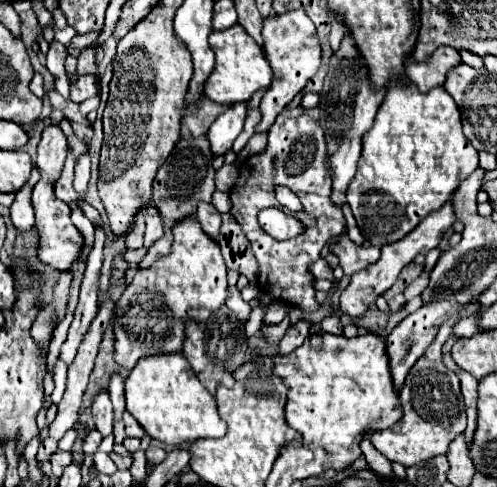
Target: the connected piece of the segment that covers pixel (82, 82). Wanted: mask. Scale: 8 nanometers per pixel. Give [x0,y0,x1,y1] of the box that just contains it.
[69,74,97,104]

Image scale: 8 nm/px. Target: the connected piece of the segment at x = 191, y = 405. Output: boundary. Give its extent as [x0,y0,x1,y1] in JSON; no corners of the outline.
[125,354,227,446]

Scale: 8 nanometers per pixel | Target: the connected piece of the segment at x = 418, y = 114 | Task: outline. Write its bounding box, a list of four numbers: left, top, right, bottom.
[347,82,477,246]

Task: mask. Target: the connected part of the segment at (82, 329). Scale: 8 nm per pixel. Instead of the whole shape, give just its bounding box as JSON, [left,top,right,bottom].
[61,224,107,364]

